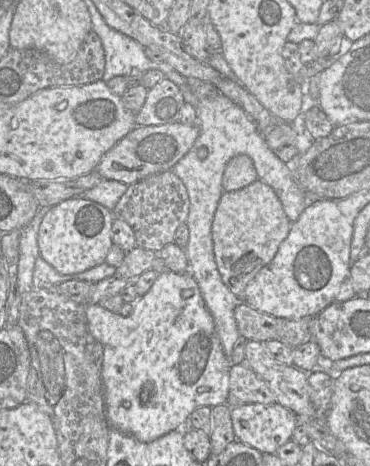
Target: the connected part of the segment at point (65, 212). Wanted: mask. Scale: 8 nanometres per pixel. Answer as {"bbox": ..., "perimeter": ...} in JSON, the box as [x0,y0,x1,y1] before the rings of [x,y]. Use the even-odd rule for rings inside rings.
{"bbox":[38,197,113,275],"perimeter":[[[82,197],[62,201],[44,215],[38,231],[40,256],[63,275],[77,274],[105,262],[113,245],[113,212],[101,204]]]}

